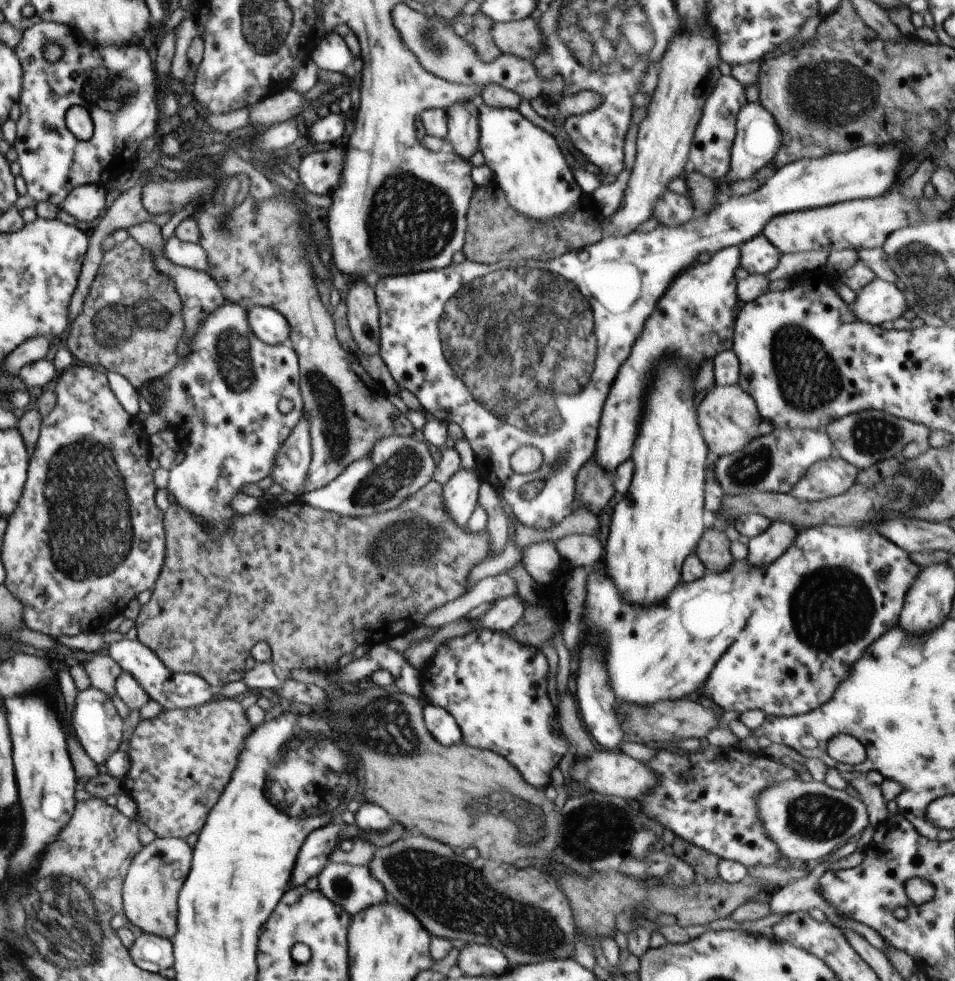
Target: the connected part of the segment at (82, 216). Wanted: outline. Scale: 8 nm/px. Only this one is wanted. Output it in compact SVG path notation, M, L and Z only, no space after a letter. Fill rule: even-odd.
M80 185L68 193L60 208L74 216L75 220L92 222L102 214L107 192L108 190L100 185Z

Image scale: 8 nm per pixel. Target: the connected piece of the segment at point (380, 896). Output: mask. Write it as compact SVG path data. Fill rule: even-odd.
M329 862L319 872L317 877L322 894L327 896L332 902L342 906L350 916L363 911L364 908L368 908L373 904L387 900L384 886L372 876L367 865Z

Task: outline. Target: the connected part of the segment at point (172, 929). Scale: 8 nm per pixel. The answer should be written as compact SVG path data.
M156 837L136 854L123 884L123 914L149 935L171 939L177 931L177 900L191 869L193 849L186 839Z

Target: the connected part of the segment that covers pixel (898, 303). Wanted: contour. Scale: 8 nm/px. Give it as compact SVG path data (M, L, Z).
M882 279L866 285L850 306L860 320L873 325L881 325L886 320L894 322L909 309L904 292Z

